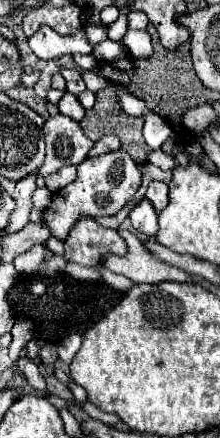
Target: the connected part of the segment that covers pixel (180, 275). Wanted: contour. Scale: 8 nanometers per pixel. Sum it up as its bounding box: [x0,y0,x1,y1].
[105,230,191,284]

